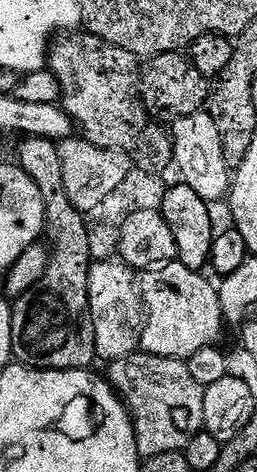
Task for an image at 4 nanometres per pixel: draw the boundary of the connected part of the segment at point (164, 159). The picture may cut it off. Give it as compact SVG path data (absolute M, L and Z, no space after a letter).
M86 32L60 33L49 46L49 68L63 89L61 107L77 127L78 133L95 146L125 151L138 169L158 175L167 165L172 165L173 147L168 131L158 121L149 120L147 109L141 105L140 71L127 70L127 61L129 55L125 48L117 48L96 34Z

